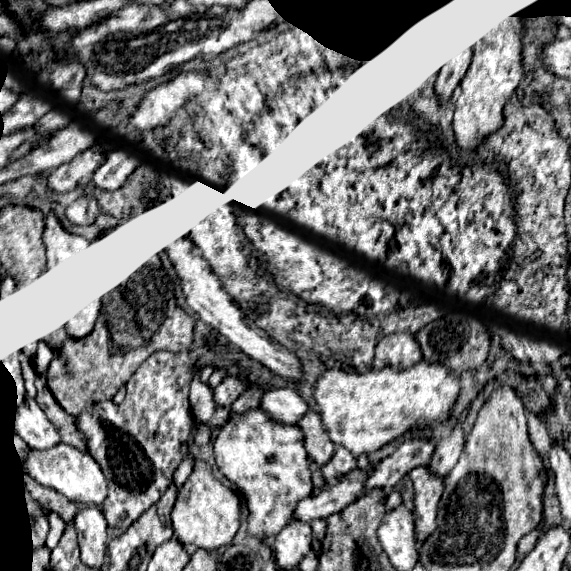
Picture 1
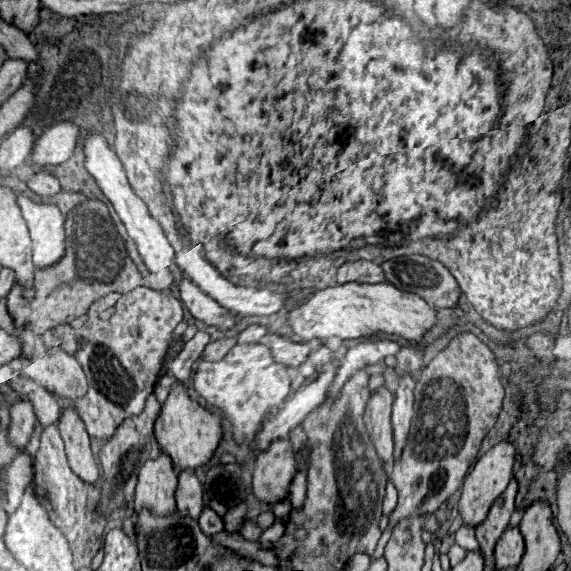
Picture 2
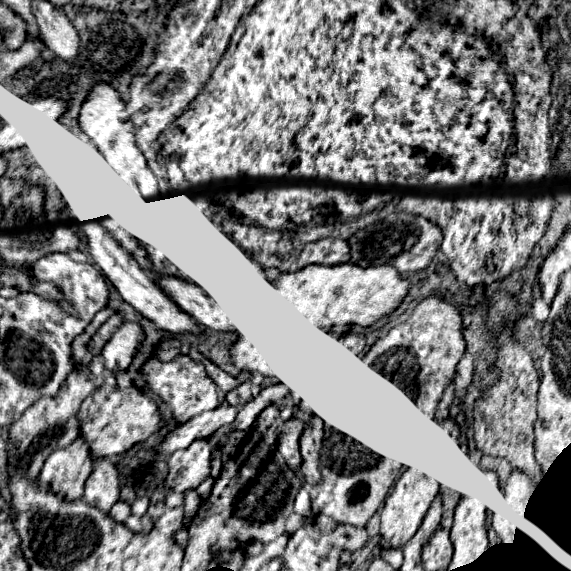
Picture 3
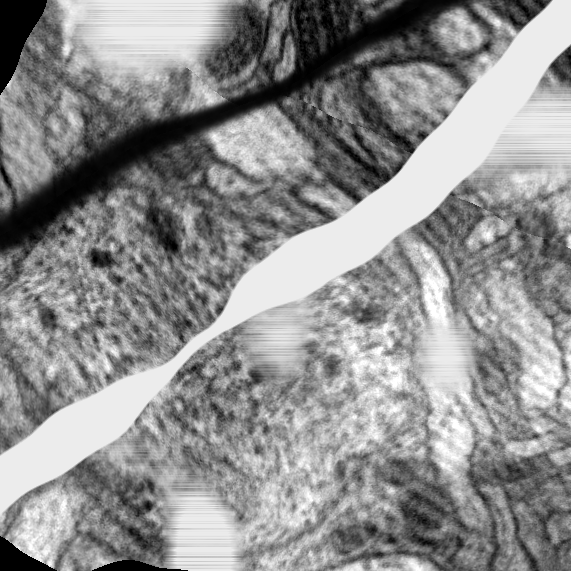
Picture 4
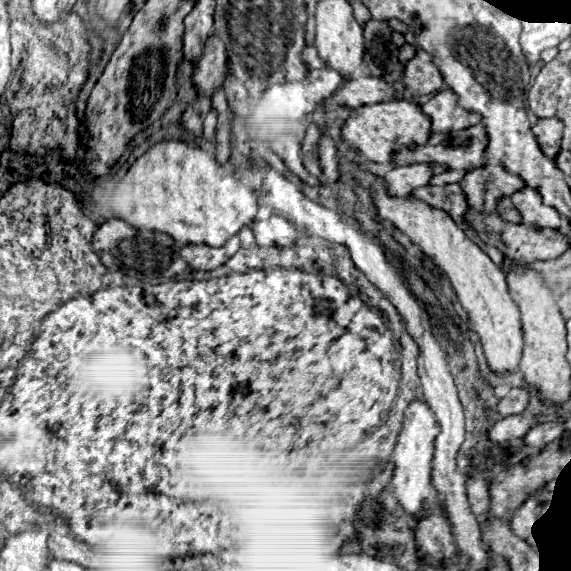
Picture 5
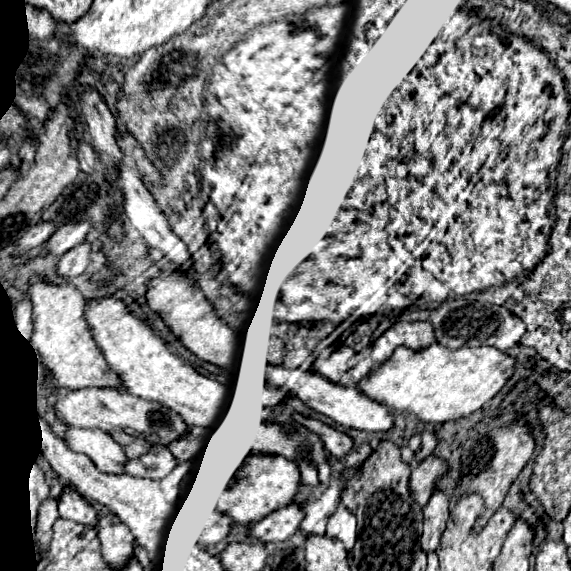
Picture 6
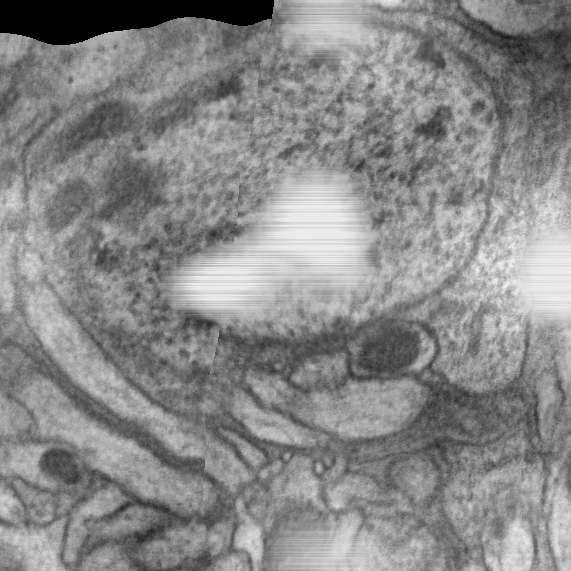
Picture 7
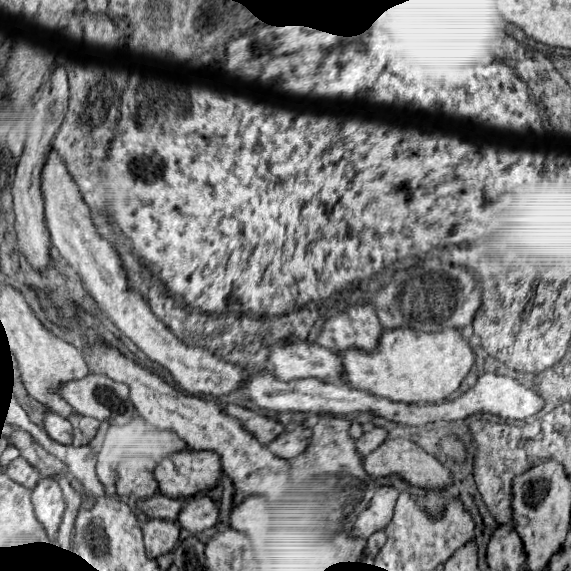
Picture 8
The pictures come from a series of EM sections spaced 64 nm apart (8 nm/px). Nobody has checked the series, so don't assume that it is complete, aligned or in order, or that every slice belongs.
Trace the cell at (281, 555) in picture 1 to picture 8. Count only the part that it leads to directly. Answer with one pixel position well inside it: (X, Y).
(231, 568)

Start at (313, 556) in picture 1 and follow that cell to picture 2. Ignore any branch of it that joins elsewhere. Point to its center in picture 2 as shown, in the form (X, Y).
(297, 494)

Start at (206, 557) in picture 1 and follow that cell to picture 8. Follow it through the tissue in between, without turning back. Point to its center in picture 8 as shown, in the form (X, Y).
(157, 535)

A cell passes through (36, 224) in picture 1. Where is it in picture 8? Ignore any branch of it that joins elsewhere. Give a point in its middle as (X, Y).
(47, 363)

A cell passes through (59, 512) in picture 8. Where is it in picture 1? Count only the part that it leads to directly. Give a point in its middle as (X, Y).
(92, 529)

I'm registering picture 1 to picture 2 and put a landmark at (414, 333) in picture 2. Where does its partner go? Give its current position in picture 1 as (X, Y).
(444, 428)

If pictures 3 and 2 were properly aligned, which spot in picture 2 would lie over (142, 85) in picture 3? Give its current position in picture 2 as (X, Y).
(114, 112)

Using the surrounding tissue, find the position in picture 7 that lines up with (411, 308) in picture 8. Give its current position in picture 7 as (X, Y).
(378, 361)

